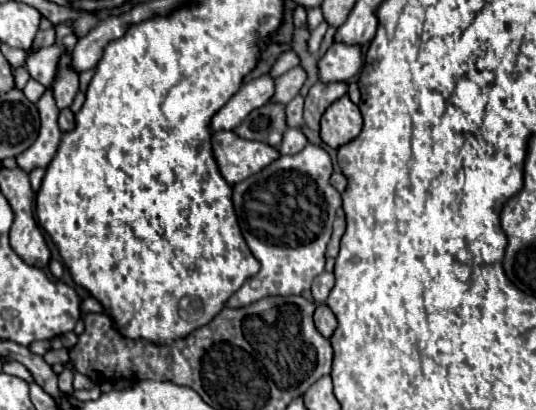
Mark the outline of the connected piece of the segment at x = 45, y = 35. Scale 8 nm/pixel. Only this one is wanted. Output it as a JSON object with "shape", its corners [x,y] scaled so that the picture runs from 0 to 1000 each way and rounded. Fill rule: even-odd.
{"shape":[[[95,63],[91,73],[73,73],[69,88],[65,88],[62,117],[73,117],[73,112],[95,112],[99,102],[103,102],[103,63]]]}

